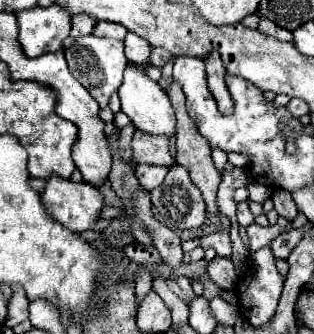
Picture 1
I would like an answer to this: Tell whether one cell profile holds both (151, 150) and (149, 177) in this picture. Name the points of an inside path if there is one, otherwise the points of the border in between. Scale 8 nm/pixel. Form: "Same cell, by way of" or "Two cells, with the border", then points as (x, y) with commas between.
Two cells, with the border (136, 166), (146, 164), (166, 166), (169, 168)

